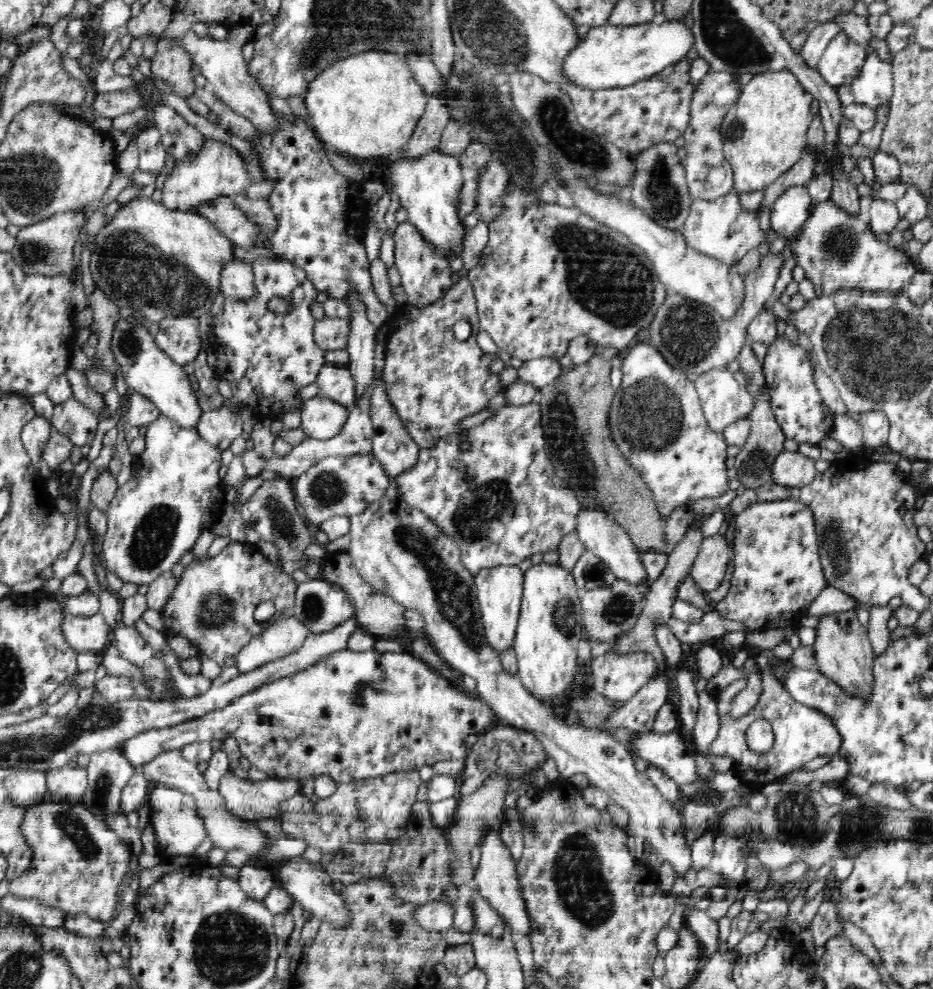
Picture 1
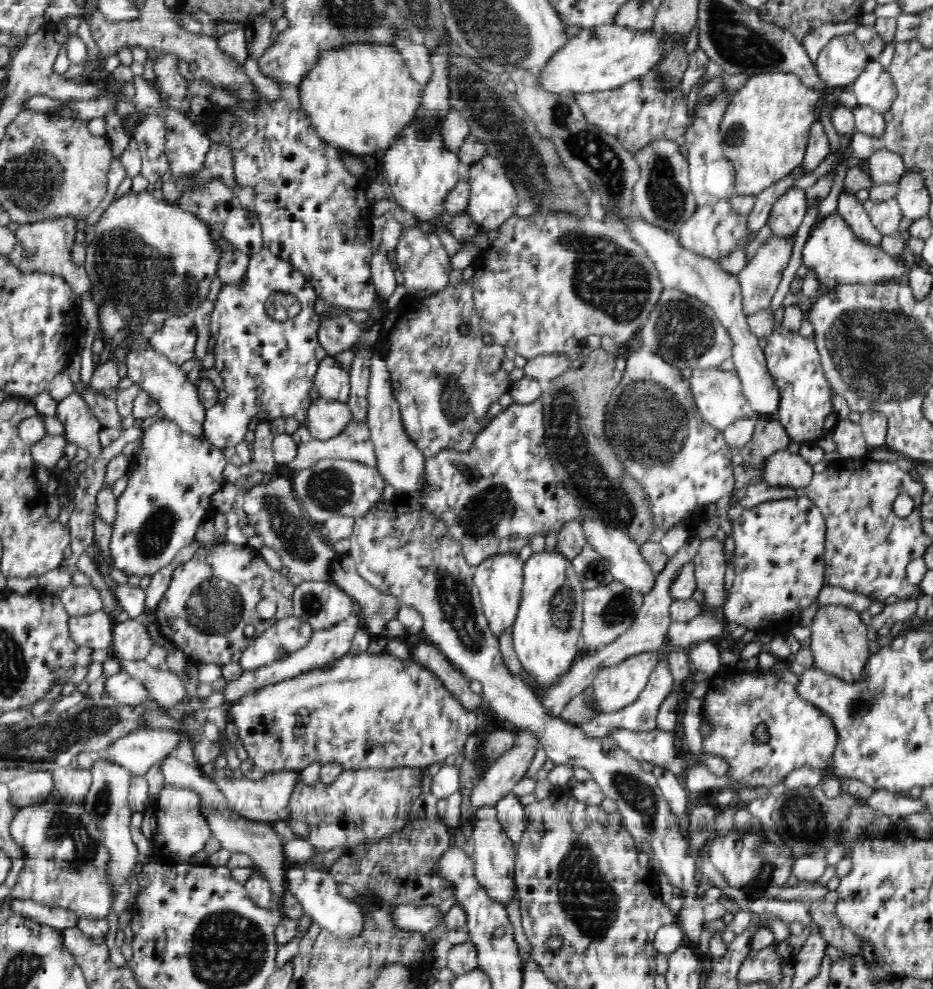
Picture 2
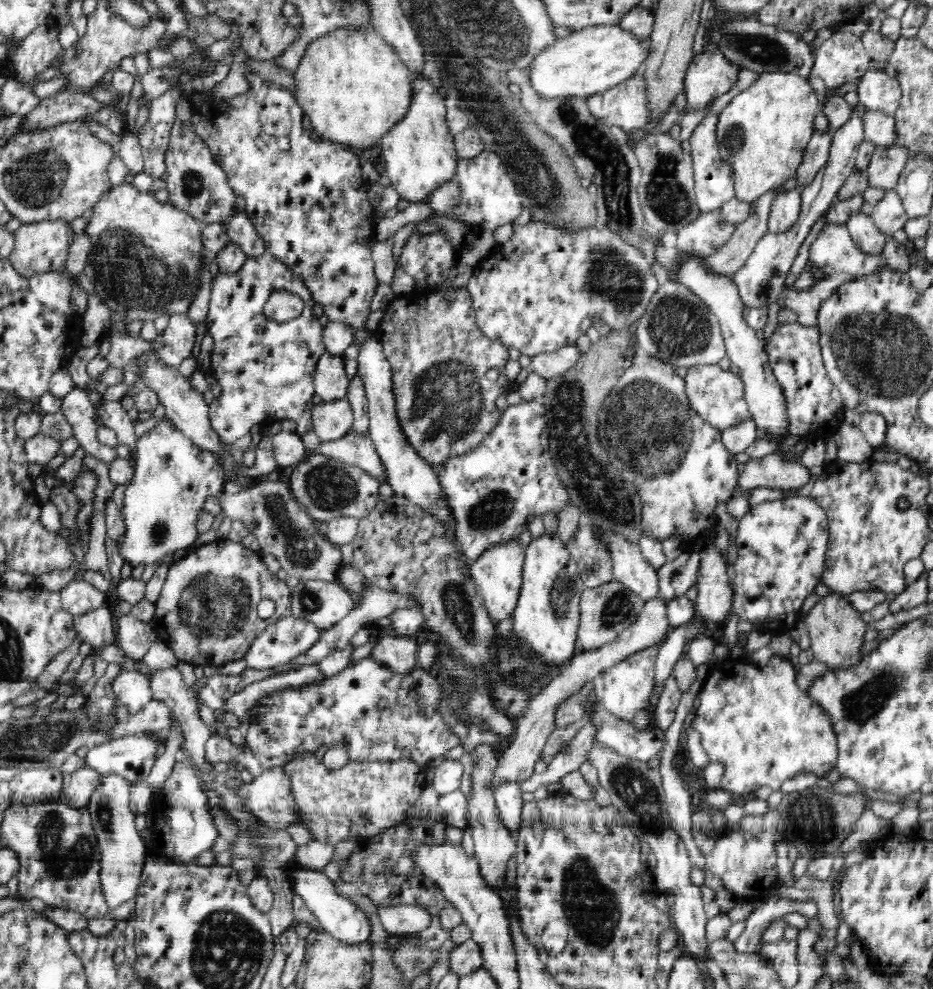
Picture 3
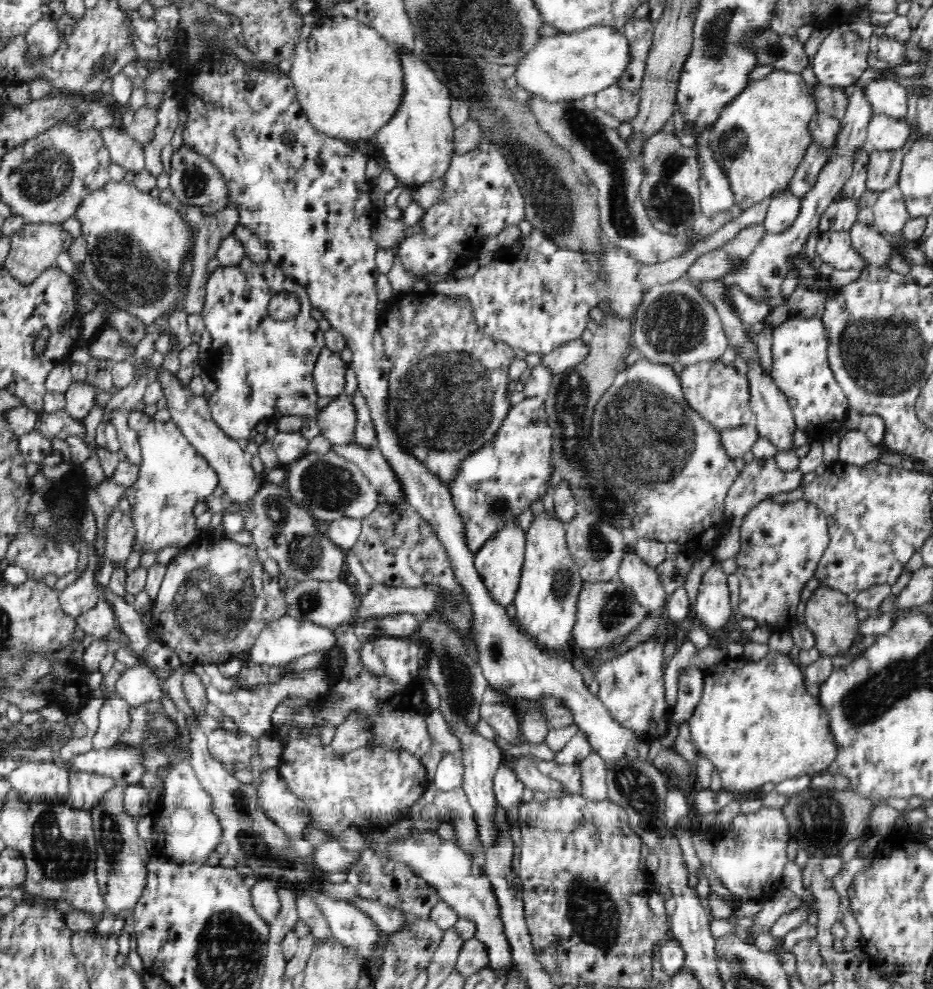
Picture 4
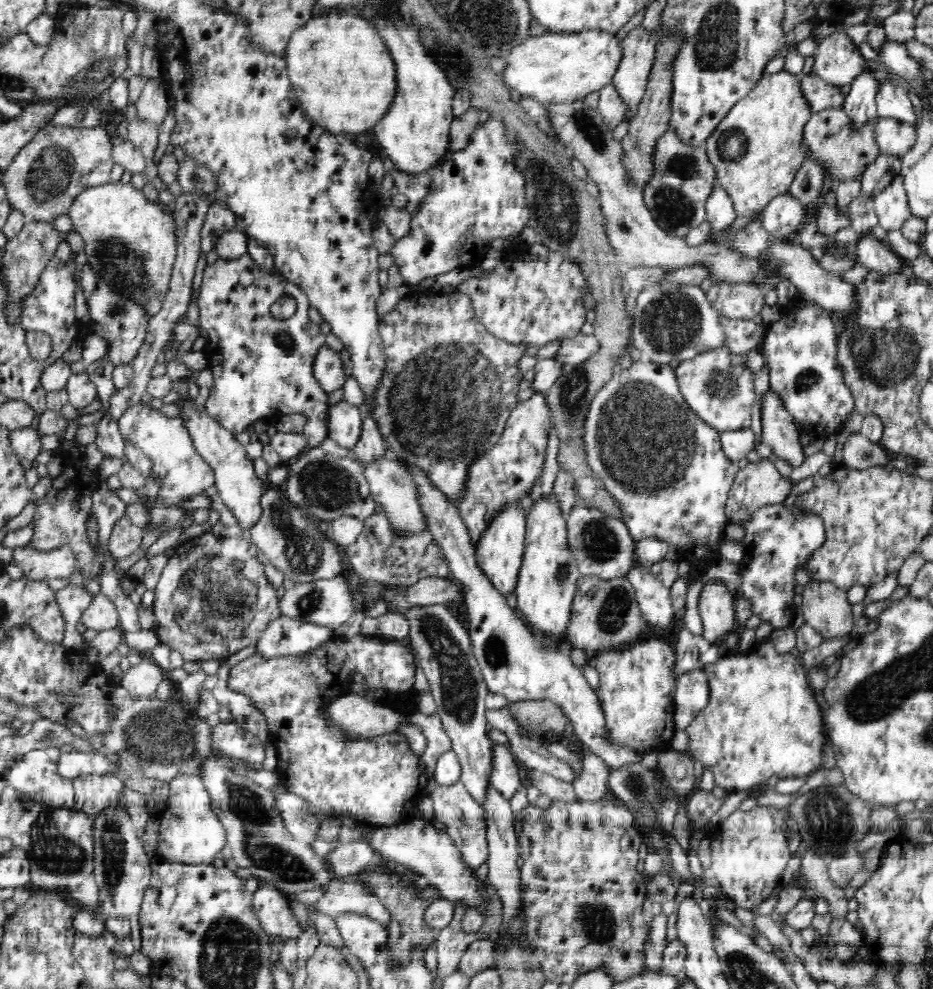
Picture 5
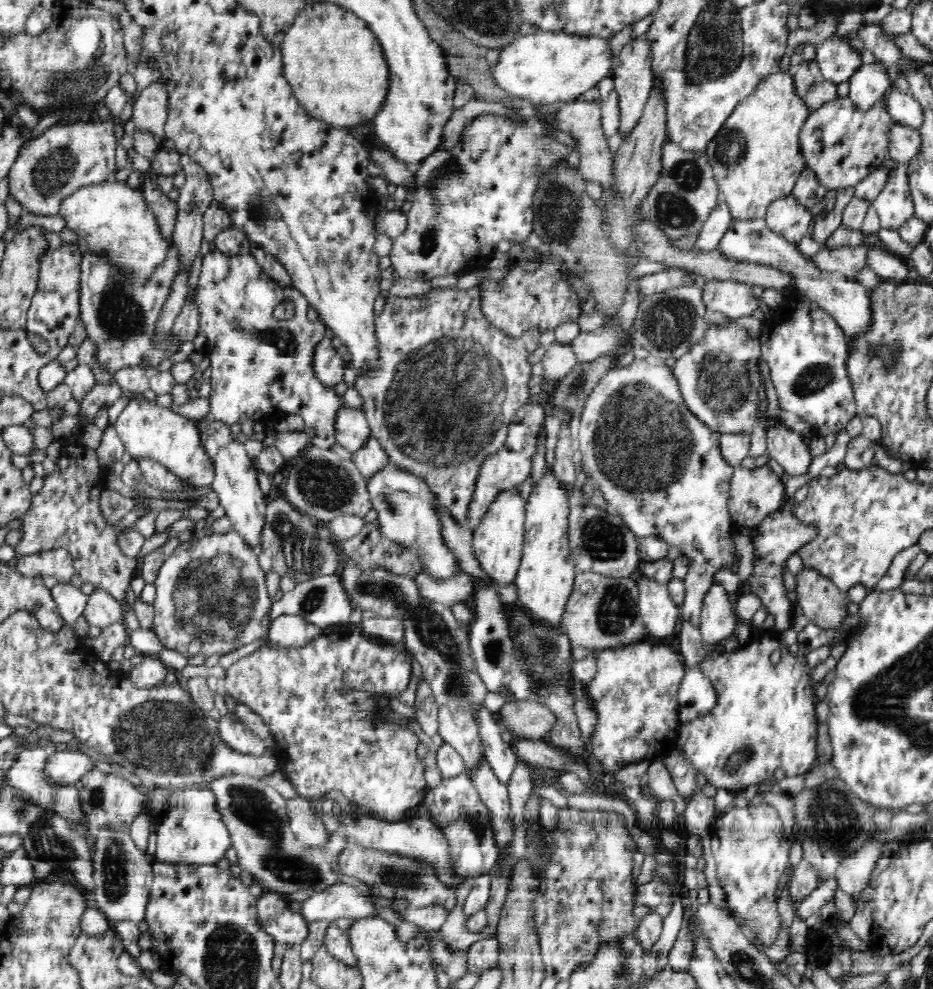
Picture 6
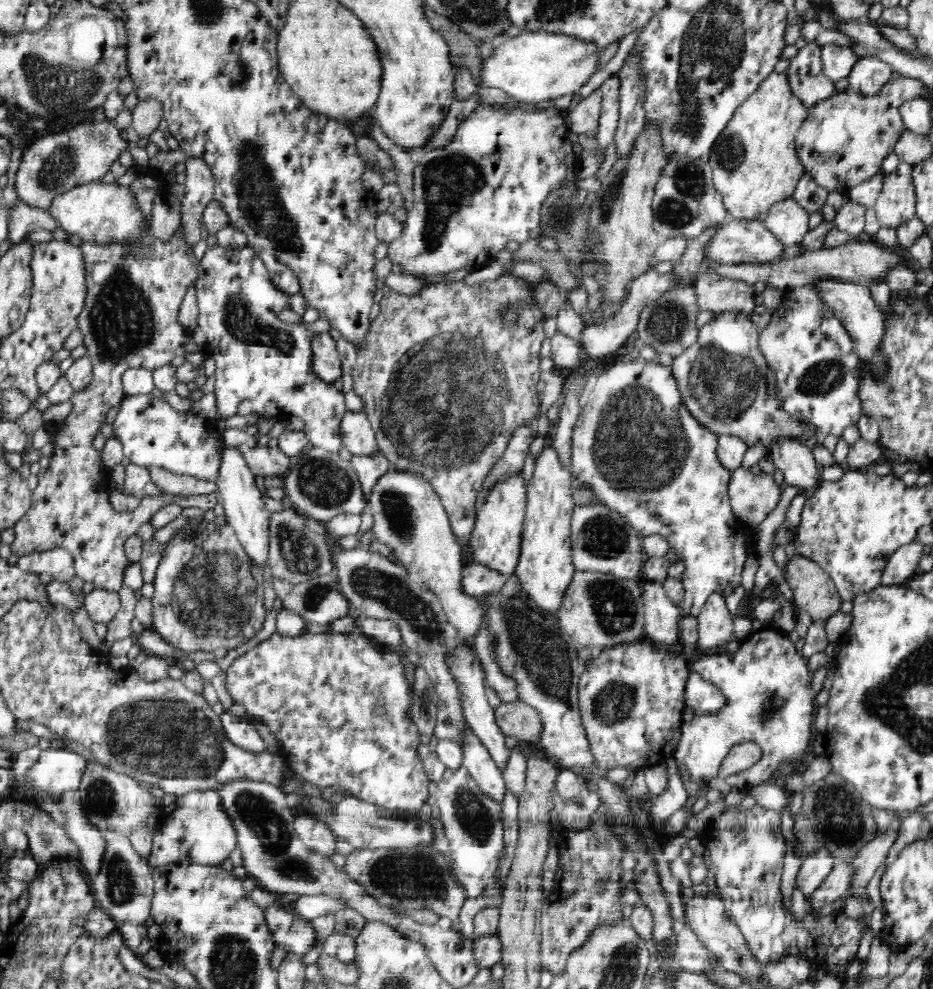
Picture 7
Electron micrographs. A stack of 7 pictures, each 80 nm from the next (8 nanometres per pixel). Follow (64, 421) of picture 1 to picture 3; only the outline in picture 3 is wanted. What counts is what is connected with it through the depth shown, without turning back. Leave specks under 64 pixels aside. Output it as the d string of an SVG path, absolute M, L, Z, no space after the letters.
M74 387L61 398L61 410L72 427L73 437L90 456L102 460L106 465L117 457L116 448L102 444L97 437L99 423L94 419L94 405L85 389Z

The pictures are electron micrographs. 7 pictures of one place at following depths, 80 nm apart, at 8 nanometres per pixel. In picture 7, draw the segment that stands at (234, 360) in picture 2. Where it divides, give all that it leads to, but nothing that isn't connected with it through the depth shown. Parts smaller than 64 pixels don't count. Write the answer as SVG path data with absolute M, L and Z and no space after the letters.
M217 244L206 249L203 257L199 262L198 280L195 282L196 301L198 301L198 320L197 326L200 326L202 332L206 336L205 350L215 360L215 396L218 419L228 418L228 416L248 416L248 414L258 414L259 416L274 417L276 413L282 413L285 416L298 416L304 422L304 431L309 438L309 446L322 448L331 453L338 453L341 446L341 420L346 410L345 396L342 391L338 391L330 382L324 382L316 376L313 369L313 358L311 341L316 335L328 332L331 324L324 318L319 318L315 322L307 323L302 320L301 323L288 322L284 319L284 310L290 309L297 315L303 316L308 306L306 299L303 297L292 298L288 293L282 292L270 279L270 274L266 269L263 260L259 257L259 253L253 248L246 247L242 250L232 250L218 246Z

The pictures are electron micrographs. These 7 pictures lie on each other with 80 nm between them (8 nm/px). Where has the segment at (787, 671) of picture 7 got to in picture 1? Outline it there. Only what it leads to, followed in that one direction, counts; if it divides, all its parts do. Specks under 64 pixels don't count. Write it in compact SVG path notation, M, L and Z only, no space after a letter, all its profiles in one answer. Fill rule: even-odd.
M771 671L761 674L762 694L758 704L742 718L734 718L731 714L732 699L743 688L746 688L747 680L735 680L728 688L718 692L716 708L720 715L720 726L716 738L710 744L709 753L715 757L727 756L734 761L732 773L738 782L748 784L759 789L764 784L782 781L786 774L800 770L804 764L824 756L834 756L840 751L842 737L830 717L819 710L810 708L800 702L796 702L783 686L782 681L776 679ZM756 719L767 720L772 725L774 742L772 749L766 753L758 753L750 750L746 740L746 729Z

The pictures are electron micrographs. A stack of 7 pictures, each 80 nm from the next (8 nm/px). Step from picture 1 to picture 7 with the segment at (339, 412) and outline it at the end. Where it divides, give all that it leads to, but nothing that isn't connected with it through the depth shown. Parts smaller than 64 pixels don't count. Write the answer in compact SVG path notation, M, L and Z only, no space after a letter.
M346 411L341 420L341 446L353 455L373 457L379 450L375 430L364 411Z

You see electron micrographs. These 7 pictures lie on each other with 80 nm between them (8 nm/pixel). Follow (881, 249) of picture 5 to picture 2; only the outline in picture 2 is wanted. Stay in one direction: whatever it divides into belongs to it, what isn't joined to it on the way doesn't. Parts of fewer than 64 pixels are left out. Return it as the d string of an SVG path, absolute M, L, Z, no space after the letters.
M842 190L838 197L837 211L854 231L856 237L866 241L868 245L880 245L883 234L872 224L869 214L864 211L862 203L858 202L856 195Z

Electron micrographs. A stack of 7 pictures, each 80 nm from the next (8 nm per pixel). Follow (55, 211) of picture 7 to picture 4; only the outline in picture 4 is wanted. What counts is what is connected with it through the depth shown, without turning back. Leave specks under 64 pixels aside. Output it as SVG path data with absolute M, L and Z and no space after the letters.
M110 180L98 190L88 191L75 208L74 216L80 221L82 234L88 242L88 254L83 261L86 280L94 286L94 290L104 291L106 296L115 298L114 306L130 311L148 325L166 310L174 308L174 304L185 296L187 289L182 291L179 275L182 262L195 246L195 235L192 235L190 225L174 204L164 204L160 199L153 198L150 192L139 191L132 182Z

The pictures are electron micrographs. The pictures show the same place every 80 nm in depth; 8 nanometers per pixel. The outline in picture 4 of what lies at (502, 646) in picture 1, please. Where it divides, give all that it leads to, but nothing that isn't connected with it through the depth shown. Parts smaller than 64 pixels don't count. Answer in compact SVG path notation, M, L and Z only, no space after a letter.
M512 518L508 524L501 527L475 553L474 566L477 567L478 574L484 578L485 585L488 586L489 593L493 595L493 598L497 599L502 607L508 607L512 602L514 603L521 578L521 570L525 559L526 534L520 527L518 518Z

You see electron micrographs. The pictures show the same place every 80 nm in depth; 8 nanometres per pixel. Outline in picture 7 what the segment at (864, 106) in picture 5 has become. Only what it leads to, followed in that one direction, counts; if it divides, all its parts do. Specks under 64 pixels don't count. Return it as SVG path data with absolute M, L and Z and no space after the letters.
M867 55L865 58L859 58L847 76L849 88L860 94L876 94L884 84L890 82L893 72L892 66Z

